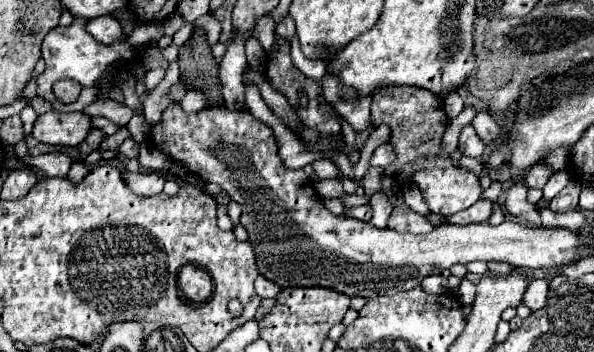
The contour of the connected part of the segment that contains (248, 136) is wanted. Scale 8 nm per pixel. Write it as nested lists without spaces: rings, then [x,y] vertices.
[[[171,104],[165,112],[163,112],[163,120],[159,124],[155,124],[151,128],[151,138],[153,138],[153,144],[157,150],[161,150],[163,154],[167,154],[171,160],[175,162],[183,162],[189,166],[189,170],[199,176],[203,182],[213,182],[213,184],[219,184],[229,196],[231,200],[235,200],[237,204],[243,206],[243,216],[241,216],[241,224],[245,226],[245,230],[249,232],[249,242],[253,244],[253,250],[255,250],[255,256],[257,256],[257,268],[259,272],[269,278],[271,282],[275,282],[277,286],[281,288],[293,288],[293,286],[321,286],[321,288],[333,288],[345,296],[361,296],[361,298],[377,298],[377,296],[393,296],[401,290],[411,290],[415,286],[419,286],[423,282],[425,276],[429,274],[441,274],[441,270],[447,270],[451,268],[453,264],[469,264],[469,262],[475,262],[475,260],[483,260],[483,262],[489,262],[489,260],[501,260],[501,262],[507,262],[511,266],[517,266],[517,268],[547,268],[547,270],[555,270],[555,268],[561,268],[569,262],[573,262],[573,258],[577,258],[577,234],[573,234],[571,230],[567,228],[531,228],[531,226],[523,226],[523,224],[517,224],[517,222],[503,222],[499,226],[491,226],[491,224],[471,224],[471,226],[435,226],[429,234],[401,234],[401,232],[395,232],[395,230],[379,230],[375,228],[373,224],[369,222],[361,222],[361,220],[355,220],[355,218],[339,218],[335,214],[331,214],[325,206],[323,206],[323,200],[315,194],[315,188],[311,184],[311,180],[307,178],[307,174],[303,170],[287,170],[277,154],[277,142],[275,142],[275,136],[273,136],[273,130],[259,122],[257,118],[253,118],[249,112],[235,112],[235,110],[229,110],[225,106],[217,106],[217,108],[205,108],[201,112],[195,112],[195,114],[187,114],[179,108],[179,104]]]

